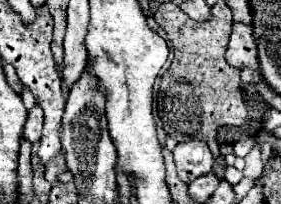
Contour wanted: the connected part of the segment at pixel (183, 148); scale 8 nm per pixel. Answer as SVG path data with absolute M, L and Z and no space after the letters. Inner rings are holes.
M201 139L177 143L177 147L173 149L173 155L177 165L177 175L185 183L191 183L199 175L205 175L207 171L211 171L215 161L207 143L203 143Z

